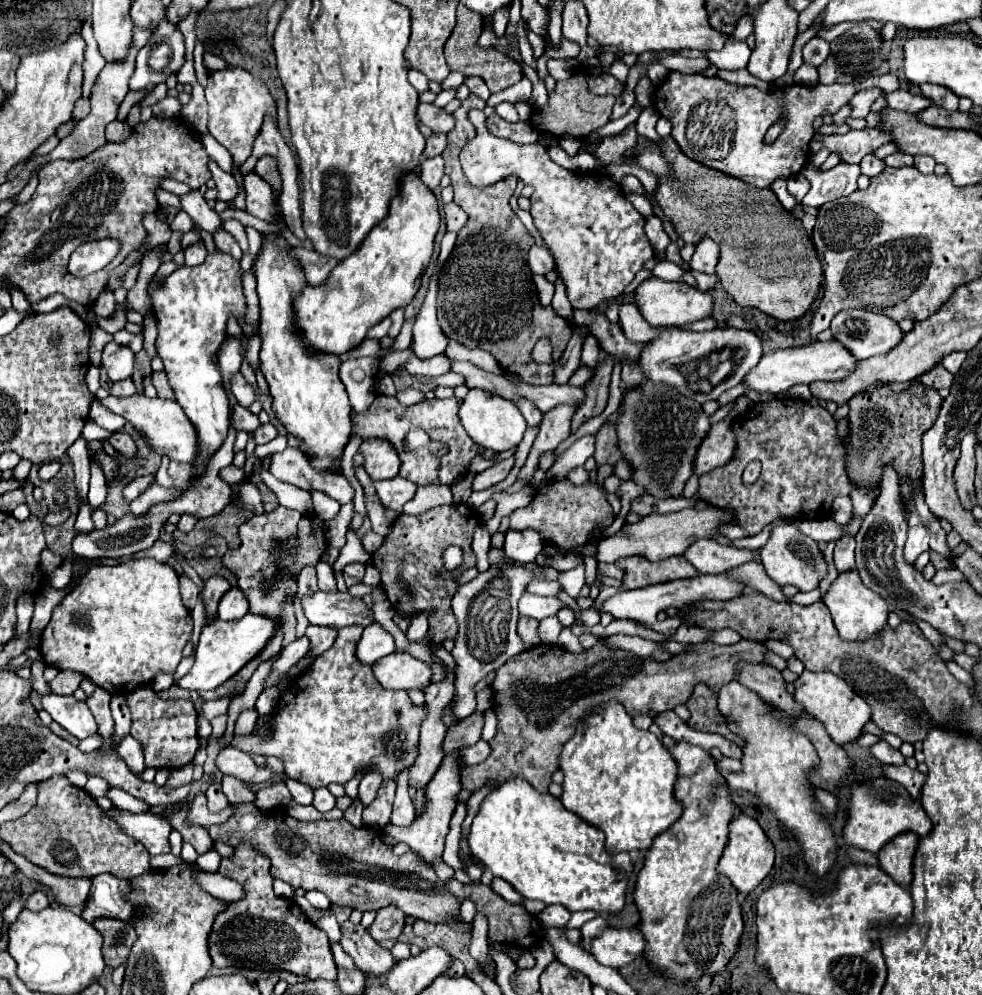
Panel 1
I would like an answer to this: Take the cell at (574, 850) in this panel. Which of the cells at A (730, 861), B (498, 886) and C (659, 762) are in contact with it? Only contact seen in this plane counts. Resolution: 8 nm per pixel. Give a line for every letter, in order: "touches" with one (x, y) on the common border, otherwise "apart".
A: apart
B: touches (511, 885)
C: touches (592, 825)

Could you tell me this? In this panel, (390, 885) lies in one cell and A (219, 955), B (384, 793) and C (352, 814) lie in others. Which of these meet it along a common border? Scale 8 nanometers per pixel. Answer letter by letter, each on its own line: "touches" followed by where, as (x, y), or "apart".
A: touches (260, 852)
B: touches (373, 827)
C: touches (351, 823)

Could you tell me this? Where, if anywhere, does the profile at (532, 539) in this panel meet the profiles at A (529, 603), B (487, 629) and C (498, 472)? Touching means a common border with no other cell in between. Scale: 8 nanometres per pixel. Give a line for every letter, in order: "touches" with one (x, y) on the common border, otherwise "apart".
A: apart
B: touches (517, 560)
C: apart

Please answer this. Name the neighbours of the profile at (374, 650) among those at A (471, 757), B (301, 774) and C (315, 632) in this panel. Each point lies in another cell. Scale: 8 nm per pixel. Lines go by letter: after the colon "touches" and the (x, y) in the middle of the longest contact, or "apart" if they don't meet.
A: apart
B: touches (355, 651)
C: apart

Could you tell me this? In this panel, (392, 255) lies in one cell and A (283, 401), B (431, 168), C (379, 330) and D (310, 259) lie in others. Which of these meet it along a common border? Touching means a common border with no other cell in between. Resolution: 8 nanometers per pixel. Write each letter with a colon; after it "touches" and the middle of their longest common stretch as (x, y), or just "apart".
A: touches (300, 334)
B: touches (423, 182)
C: touches (375, 324)
D: touches (325, 278)

